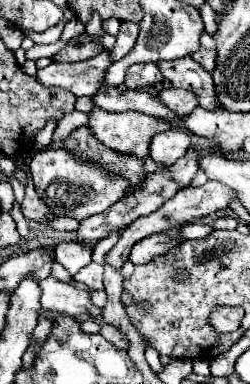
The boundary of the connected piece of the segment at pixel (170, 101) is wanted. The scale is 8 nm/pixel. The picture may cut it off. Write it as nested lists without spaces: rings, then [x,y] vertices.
[[[171,87],[171,89],[163,89],[159,95],[161,95],[161,101],[177,115],[187,115],[197,107],[197,95],[185,91],[185,89]]]

